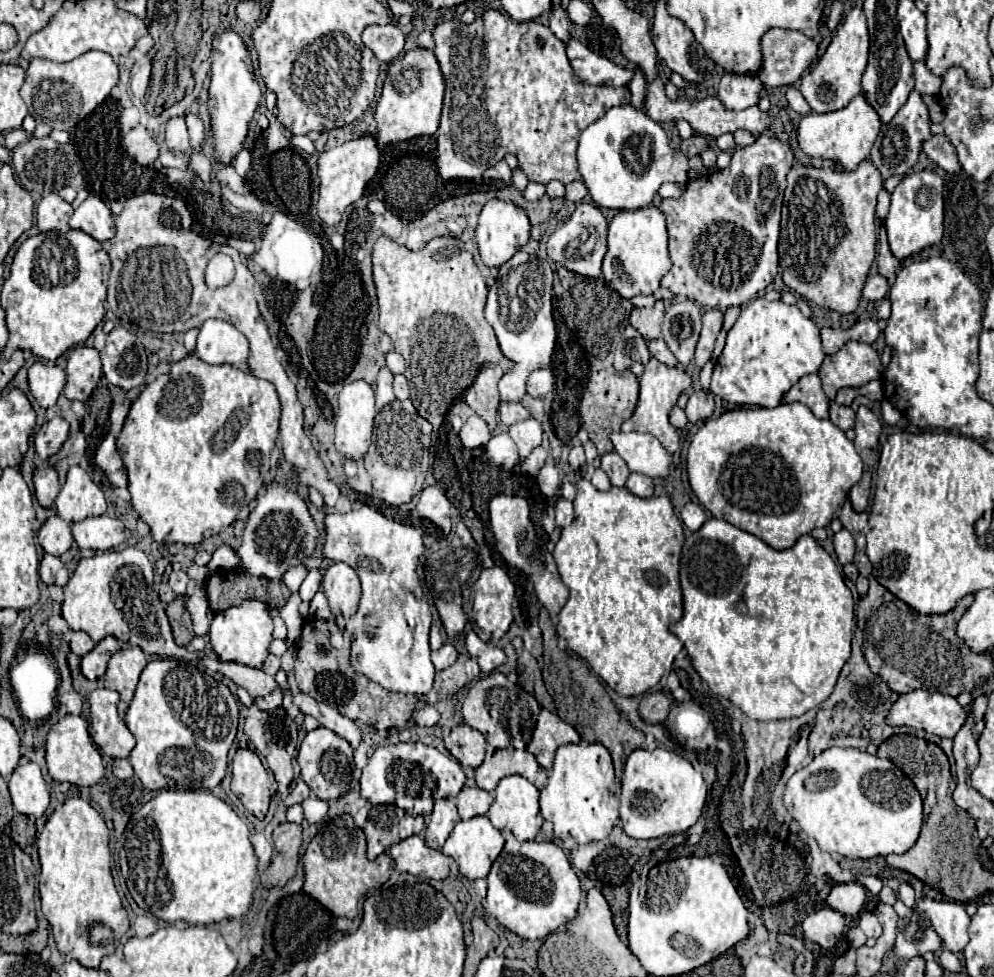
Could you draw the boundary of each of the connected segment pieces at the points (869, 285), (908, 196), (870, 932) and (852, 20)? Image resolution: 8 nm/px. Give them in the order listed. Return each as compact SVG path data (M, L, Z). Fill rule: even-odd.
M872 275L872 277L868 277L868 281L866 281L866 285L864 285L862 297L868 299L868 301L882 301L882 299L886 297L888 289L890 289L890 287L888 287L886 277L882 277L882 275Z
M928 169L906 175L890 195L890 211L884 225L890 249L900 261L922 251L924 247L940 243L944 235L944 179Z
M862 911L860 913L860 929L866 933L866 937L878 939L882 935L882 925L876 919L876 915L870 913L870 911Z
M852 7L846 15L844 21L840 23L832 43L828 45L826 53L820 57L818 65L808 73L806 79L802 79L800 93L804 99L810 103L812 111L816 113L828 113L846 107L854 95L860 93L860 81L862 73L868 63L868 27L866 27L866 15L862 9Z

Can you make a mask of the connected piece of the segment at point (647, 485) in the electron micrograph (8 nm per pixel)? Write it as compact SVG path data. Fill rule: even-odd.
M630 473L626 481L626 489L636 497L652 497L654 481L642 473Z

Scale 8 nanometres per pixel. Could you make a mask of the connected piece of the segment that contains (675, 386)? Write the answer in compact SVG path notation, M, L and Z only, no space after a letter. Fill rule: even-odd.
M652 357L646 363L644 375L640 377L640 399L638 399L638 407L636 407L634 415L622 425L622 431L624 433L630 433L630 431L650 433L650 435L658 437L662 441L662 445L670 453L676 453L680 449L680 437L678 437L676 427L672 427L668 423L668 413L676 405L678 395L682 391L690 389L690 387L692 387L692 379L690 379L690 375L682 367L668 367L668 365L664 365L664 363L660 363L658 359Z

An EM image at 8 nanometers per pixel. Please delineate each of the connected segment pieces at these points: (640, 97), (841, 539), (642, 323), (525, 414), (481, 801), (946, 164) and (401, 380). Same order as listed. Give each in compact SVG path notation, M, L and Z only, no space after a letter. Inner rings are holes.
M639 68L634 69L634 77L632 77L632 81L626 87L632 93L632 101L630 103L637 109L643 109L646 97L646 84L643 73Z
M840 529L836 535L834 535L834 549L836 549L836 555L838 555L838 561L842 565L846 563L852 563L852 557L854 557L854 537L848 529Z
M656 301L654 307L634 307L630 313L630 325L644 337L644 339L658 339L662 335L662 321L664 321L664 301Z
M500 403L498 407L498 415L500 415L500 421L504 425L514 425L516 421L524 421L524 419L530 419L530 411L524 409L520 403Z
M464 787L458 795L456 795L456 805L460 811L462 819L472 819L476 815L486 815L490 805L492 805L494 797L492 793L480 789L480 787Z
M934 135L932 139L928 139L924 143L924 153L936 163L940 165L944 171L948 173L958 173L962 167L958 163L958 157L956 157L956 147L948 141L946 135Z
M396 375L396 379L394 379L394 393L396 393L396 397L398 397L400 401L408 399L410 389L408 389L408 381L406 381L404 375Z

